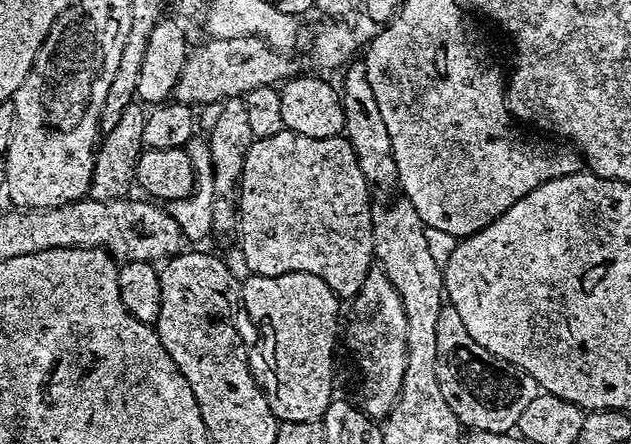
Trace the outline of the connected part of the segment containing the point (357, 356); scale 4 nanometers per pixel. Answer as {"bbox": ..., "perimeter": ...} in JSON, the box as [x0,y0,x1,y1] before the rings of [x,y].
{"bbox":[345,266,407,422],"perimeter":[[[372,266],[361,290],[350,301],[351,321],[346,321],[345,336],[347,332],[347,348],[351,351],[351,356],[355,359],[355,364],[359,367],[359,400],[357,407],[366,416],[379,422],[383,417],[391,413],[391,408],[397,402],[401,382],[405,378],[405,362],[407,361],[407,343],[405,342],[405,306],[401,306],[401,294],[389,282],[389,278],[384,274],[382,268]]]}

